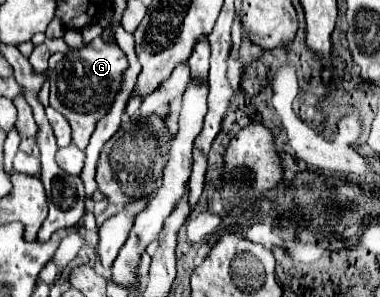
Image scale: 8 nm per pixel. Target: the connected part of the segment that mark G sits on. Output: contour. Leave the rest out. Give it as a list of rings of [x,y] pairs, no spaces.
[[[100,36],[94,38],[90,44],[86,44],[80,50],[70,50],[64,60],[56,64],[54,70],[50,70],[48,82],[50,82],[50,106],[56,108],[72,126],[72,142],[84,150],[88,146],[88,140],[94,132],[94,124],[98,118],[102,118],[122,80],[122,72],[128,66],[128,60],[118,44],[108,44]]]

